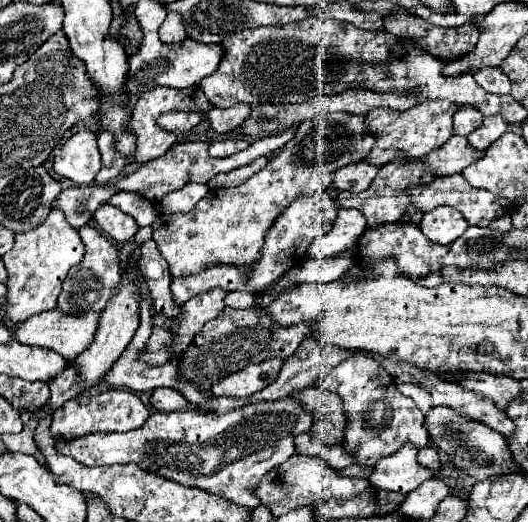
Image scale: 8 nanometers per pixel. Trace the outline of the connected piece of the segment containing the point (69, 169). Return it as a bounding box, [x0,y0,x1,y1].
[54,131,100,185]

